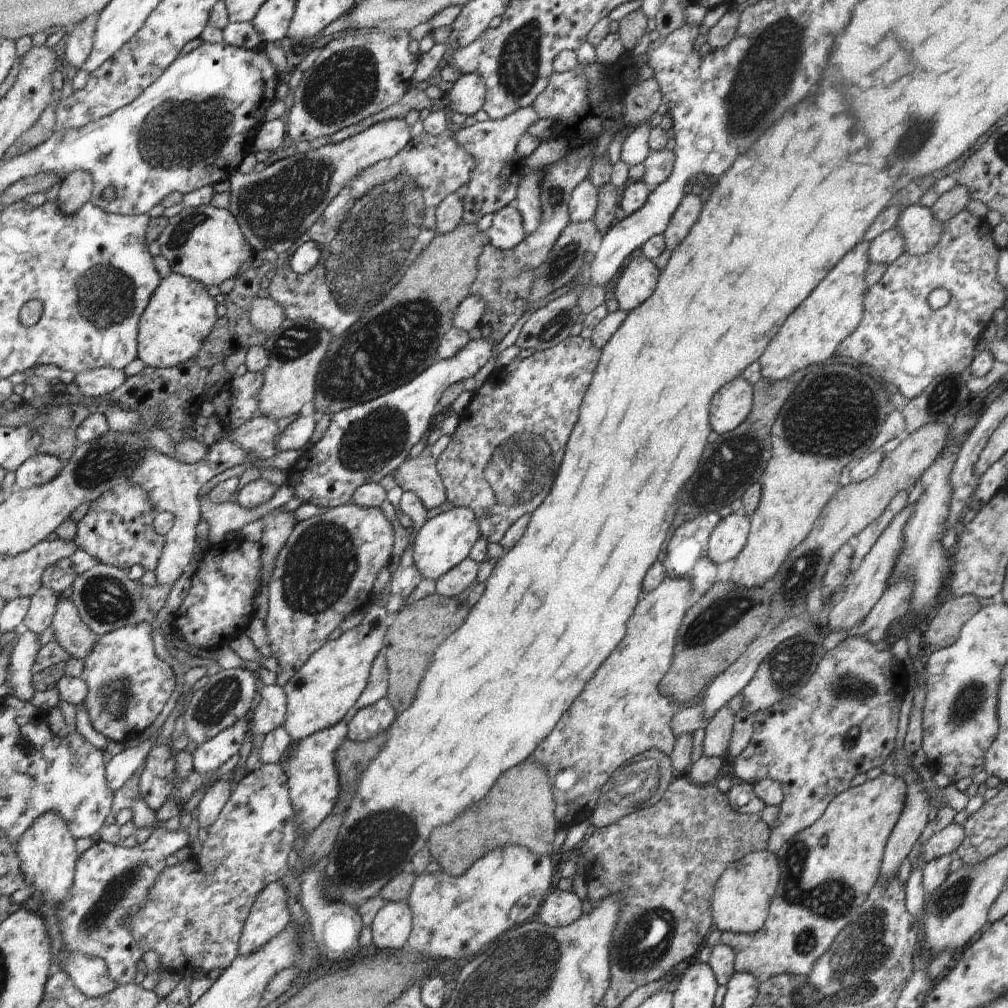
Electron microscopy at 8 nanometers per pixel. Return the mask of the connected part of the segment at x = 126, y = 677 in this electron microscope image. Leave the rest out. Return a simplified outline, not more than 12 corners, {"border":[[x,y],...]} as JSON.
{"border":[[148,622],[83,661],[94,730],[133,743],[176,690]]}

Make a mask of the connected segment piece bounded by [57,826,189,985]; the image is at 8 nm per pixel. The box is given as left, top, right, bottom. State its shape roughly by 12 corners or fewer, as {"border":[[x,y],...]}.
{"border":[[186,831],[80,855],[58,905],[62,948],[132,983],[128,928]]}

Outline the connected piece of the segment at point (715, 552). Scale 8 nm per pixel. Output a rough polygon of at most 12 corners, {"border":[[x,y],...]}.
{"border":[[743,512],[720,519],[708,556],[731,563],[746,546],[750,521]]}

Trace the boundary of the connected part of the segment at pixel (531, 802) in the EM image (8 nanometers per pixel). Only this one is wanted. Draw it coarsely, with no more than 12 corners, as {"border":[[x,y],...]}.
{"border":[[527,759],[430,832],[462,876],[504,844],[551,855],[560,827],[546,768]]}

